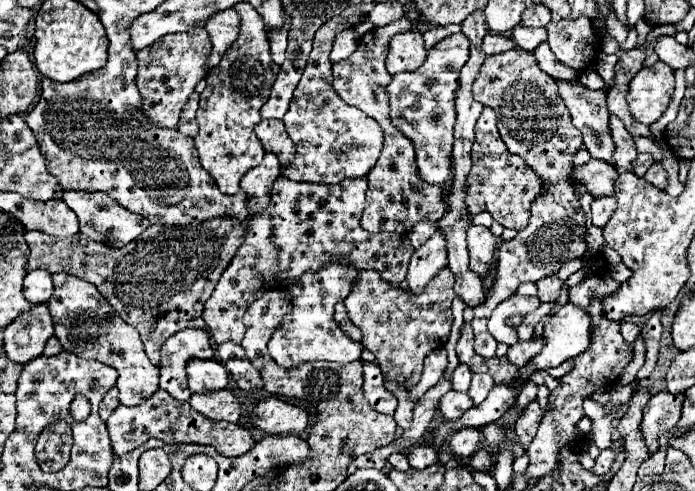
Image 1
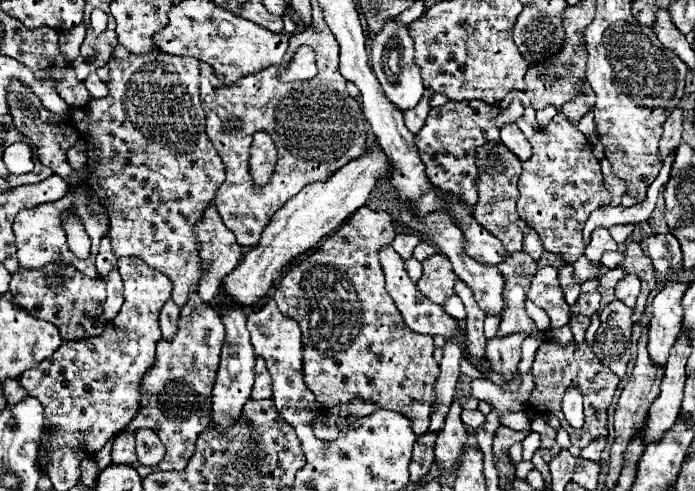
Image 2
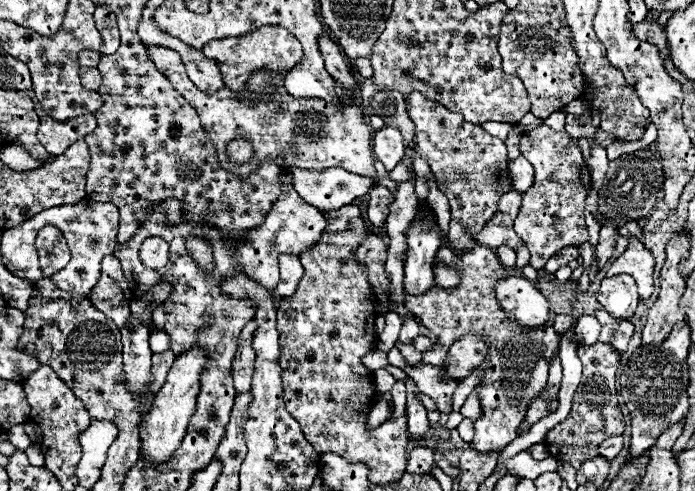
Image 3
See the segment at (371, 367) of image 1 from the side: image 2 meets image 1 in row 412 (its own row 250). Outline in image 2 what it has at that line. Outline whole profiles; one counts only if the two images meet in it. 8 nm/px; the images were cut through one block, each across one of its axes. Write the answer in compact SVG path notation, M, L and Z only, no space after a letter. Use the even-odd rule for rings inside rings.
M384 248L380 252L380 262L382 262L382 270L386 274L386 290L388 294L394 298L402 318L406 320L406 324L418 332L418 334L426 334L426 336L444 336L444 338L452 338L456 336L456 330L458 330L458 322L448 316L444 312L442 306L438 304L432 304L424 294L420 294L420 290L412 284L412 280L408 278L406 270L404 270L404 260L392 250L392 248ZM420 300L420 302L418 302Z

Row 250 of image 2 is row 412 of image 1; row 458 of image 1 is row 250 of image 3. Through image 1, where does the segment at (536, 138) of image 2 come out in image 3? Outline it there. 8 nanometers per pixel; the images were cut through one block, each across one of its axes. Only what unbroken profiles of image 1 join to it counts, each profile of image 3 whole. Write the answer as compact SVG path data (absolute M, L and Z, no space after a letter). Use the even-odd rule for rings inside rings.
M546 124L522 134L520 154L536 168L536 180L532 188L522 194L522 208L514 222L514 230L532 254L530 264L536 270L542 270L546 260L560 248L580 246L588 240L584 222L584 196L588 194L592 180L576 140L566 132L552 130Z

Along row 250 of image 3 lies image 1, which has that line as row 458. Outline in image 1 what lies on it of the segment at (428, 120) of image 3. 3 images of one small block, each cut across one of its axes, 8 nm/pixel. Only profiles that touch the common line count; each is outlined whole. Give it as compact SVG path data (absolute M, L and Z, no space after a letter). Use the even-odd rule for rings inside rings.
M462 428L456 434L452 434L448 442L452 454L460 460L470 458L480 448L480 444L482 444L482 436L480 436L480 430L476 428Z

